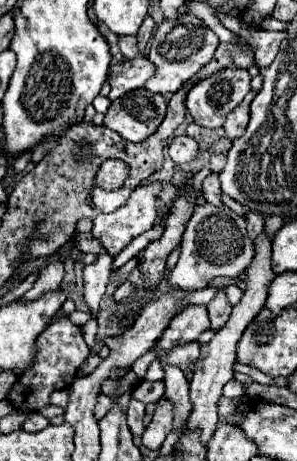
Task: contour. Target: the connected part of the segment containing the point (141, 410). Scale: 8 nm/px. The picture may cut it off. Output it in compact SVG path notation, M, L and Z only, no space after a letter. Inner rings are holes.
M131 398L129 408L127 408L127 424L135 436L143 434L143 414L145 414L145 404Z

